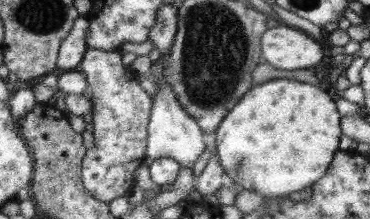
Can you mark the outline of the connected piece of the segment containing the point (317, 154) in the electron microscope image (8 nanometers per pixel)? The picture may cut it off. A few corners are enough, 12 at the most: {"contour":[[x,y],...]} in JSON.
{"contour":[[252,87],[212,136],[227,180],[292,197],[339,149],[335,96]]}

